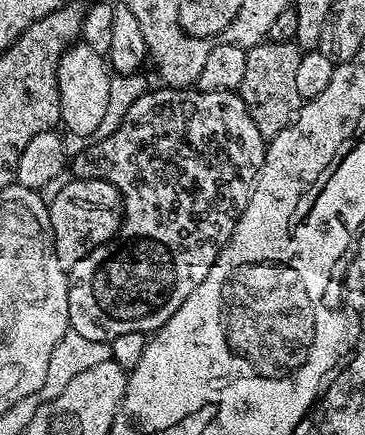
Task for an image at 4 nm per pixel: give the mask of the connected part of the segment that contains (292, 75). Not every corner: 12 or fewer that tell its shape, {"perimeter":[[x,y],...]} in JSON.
{"perimeter":[[295,41],[248,50],[238,90],[266,139],[300,113]]}

